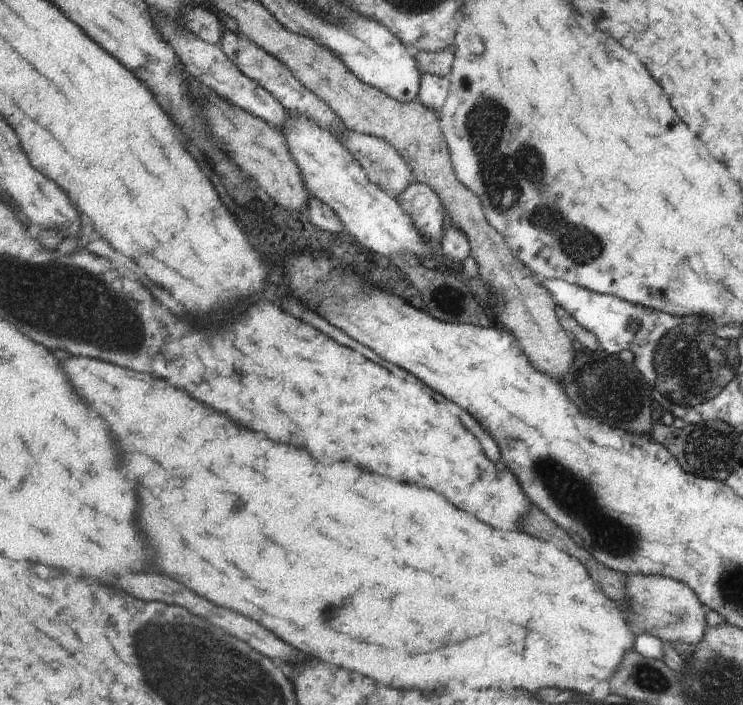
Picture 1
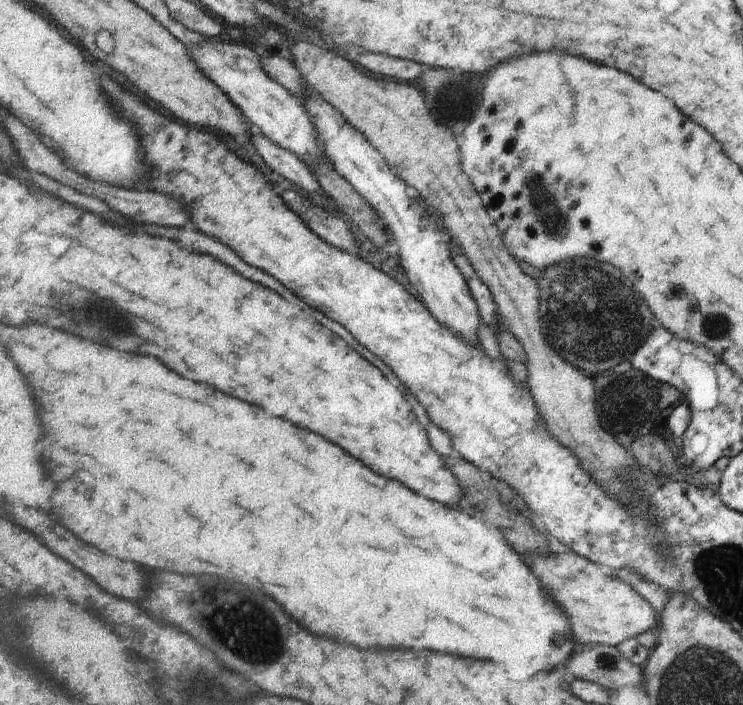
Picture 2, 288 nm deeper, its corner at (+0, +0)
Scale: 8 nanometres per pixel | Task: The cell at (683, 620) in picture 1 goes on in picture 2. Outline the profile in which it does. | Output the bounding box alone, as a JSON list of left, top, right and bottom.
[525,550,659,646]

